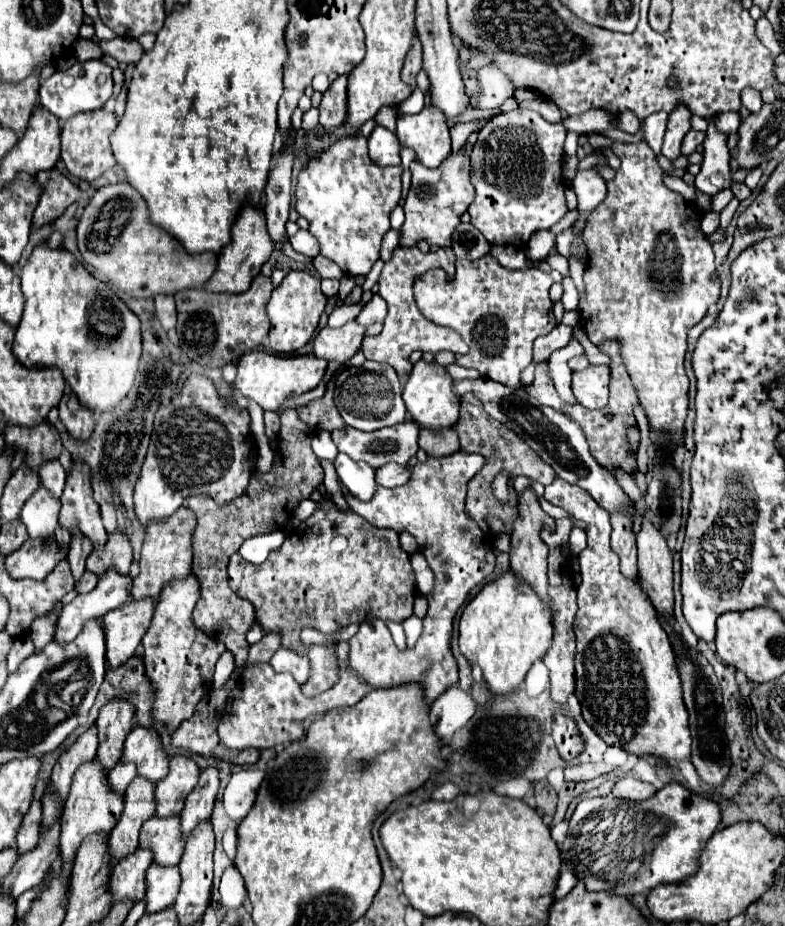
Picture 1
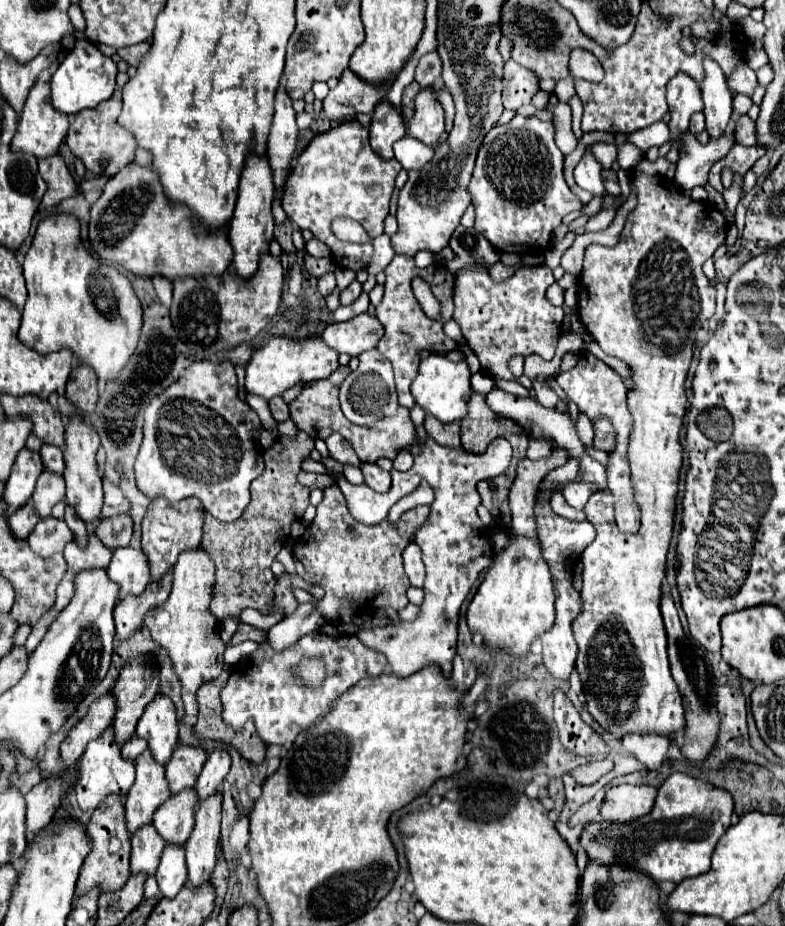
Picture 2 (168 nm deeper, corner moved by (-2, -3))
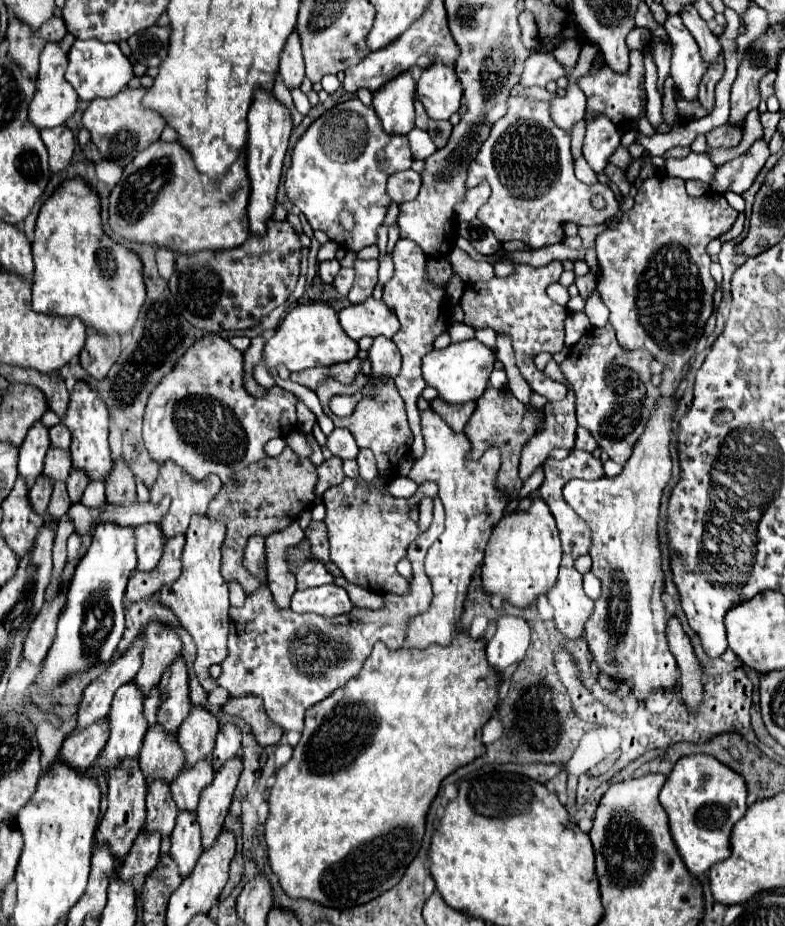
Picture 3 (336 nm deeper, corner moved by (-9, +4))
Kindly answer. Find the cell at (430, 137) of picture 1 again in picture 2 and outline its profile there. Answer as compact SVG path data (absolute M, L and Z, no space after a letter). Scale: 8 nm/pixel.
M425 87L415 97L415 115L409 121L407 133L425 145L435 145L445 131L443 107L435 95L437 87Z

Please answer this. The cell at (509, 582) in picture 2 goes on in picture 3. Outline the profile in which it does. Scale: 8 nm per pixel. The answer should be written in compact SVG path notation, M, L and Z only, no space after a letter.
M534 500L530 510L526 512L512 512L510 516L502 518L496 524L496 530L488 542L484 566L482 566L482 586L484 592L492 598L502 598L510 602L516 608L530 608L542 594L548 594L556 586L558 578L558 566L560 566L560 556L562 556L562 542L560 542L560 532L556 528L556 522L552 518L552 512L546 508L546 502Z

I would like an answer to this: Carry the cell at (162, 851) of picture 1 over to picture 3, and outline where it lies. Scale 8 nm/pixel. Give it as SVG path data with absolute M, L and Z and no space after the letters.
M208 760L200 762L200 766L192 766L192 770L188 770L184 766L180 778L176 778L176 782L172 782L172 786L170 786L170 792L172 792L172 798L178 806L178 810L186 810L186 812L194 814L198 808L202 790L212 780L214 780L214 770Z

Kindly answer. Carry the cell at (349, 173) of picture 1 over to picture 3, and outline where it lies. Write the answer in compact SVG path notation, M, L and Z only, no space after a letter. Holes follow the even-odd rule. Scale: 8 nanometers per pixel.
M358 98L336 104L332 110L322 114L308 130L306 134L298 140L294 146L292 154L292 164L284 174L284 186L288 200L300 208L300 212L306 216L310 226L314 230L322 230L328 234L328 238L352 252L360 252L366 246L376 244L376 230L382 226L388 206L392 204L388 192L386 192L386 182L388 176L394 172L410 168L412 154L408 148L406 136L392 138L386 136L384 130L380 130L380 120L376 118L376 112L372 106L364 106ZM340 210L350 210L356 218L356 226L352 230L344 230L338 224L338 212Z

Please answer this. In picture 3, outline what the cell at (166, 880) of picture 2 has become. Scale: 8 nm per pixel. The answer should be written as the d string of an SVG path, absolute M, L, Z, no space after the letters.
M178 814L176 828L172 832L170 856L178 866L182 878L188 878L196 866L200 850L200 826L196 826L196 814Z

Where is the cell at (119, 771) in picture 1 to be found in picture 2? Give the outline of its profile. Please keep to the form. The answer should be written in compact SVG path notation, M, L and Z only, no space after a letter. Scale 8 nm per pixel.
M133 735L129 741L125 741L123 743L123 747L121 747L121 753L123 753L123 757L125 759L131 759L131 761L135 761L137 759L137 755L141 753L141 751L145 751L147 749L147 745L145 745L145 739L143 737L137 737L137 735Z

